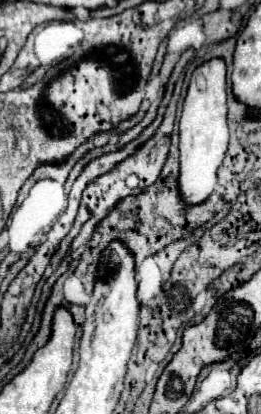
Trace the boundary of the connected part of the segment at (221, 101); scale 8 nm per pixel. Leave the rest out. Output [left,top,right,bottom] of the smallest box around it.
[179,58,229,206]

